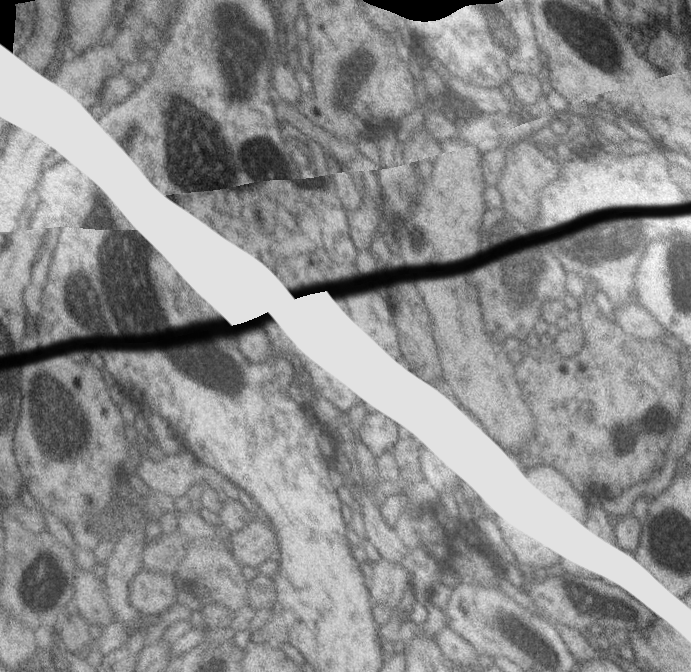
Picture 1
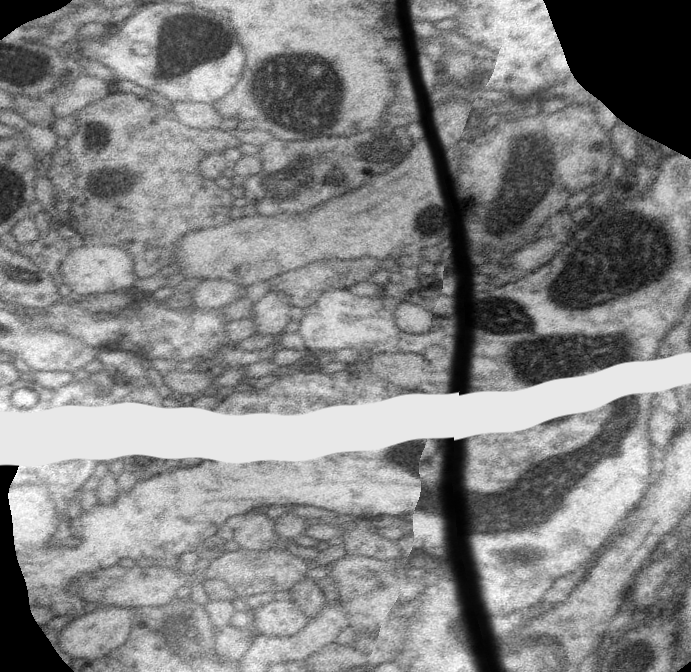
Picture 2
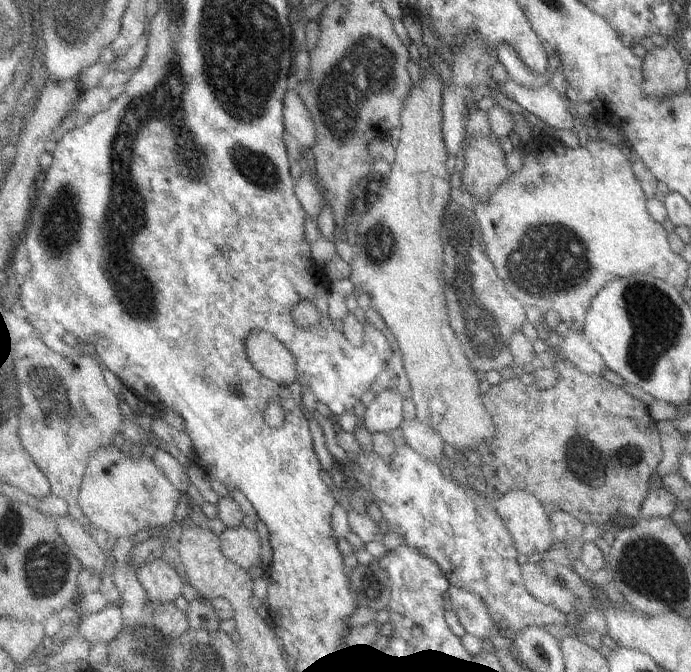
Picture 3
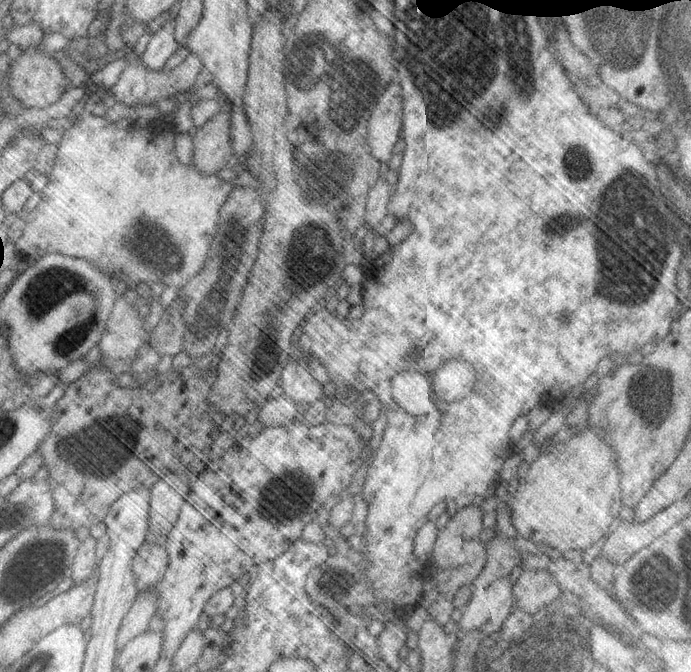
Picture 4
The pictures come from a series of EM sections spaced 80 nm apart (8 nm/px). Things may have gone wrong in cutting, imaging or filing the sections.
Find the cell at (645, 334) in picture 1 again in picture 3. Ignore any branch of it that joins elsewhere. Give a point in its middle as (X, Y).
(576, 350)

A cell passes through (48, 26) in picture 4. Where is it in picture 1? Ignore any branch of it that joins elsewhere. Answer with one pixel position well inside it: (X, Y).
(635, 9)

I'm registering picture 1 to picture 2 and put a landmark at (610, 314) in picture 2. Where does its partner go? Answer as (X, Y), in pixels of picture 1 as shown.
(201, 76)

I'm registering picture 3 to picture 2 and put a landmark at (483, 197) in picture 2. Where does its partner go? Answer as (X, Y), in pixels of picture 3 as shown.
(368, 114)

